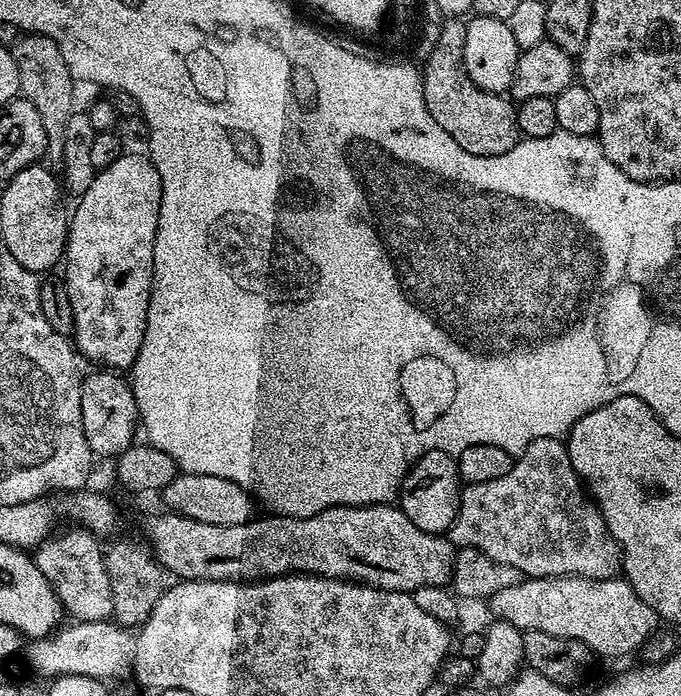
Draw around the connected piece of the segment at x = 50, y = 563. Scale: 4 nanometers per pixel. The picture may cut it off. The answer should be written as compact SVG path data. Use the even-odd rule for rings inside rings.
M83 530L53 534L42 541L35 549L36 565L52 584L56 596L60 599L61 609L68 612L76 622L98 622L112 616L112 591L110 578L104 569L104 552L100 548L101 541L92 533Z

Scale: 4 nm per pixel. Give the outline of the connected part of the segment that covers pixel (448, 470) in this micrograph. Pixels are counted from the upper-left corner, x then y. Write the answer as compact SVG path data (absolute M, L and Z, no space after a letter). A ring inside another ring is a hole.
M430 450L416 459L416 463L409 468L404 481L400 484L398 506L418 526L418 530L426 530L437 534L447 533L454 518L458 514L462 481L456 462L451 451Z

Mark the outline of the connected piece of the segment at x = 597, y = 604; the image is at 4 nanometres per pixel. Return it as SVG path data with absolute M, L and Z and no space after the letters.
M538 576L521 579L519 584L506 590L498 590L498 594L490 597L492 616L498 620L510 622L514 627L529 632L542 630L546 634L554 634L558 638L570 638L582 642L591 648L597 657L628 656L636 652L648 640L648 635L658 625L658 617L630 585L627 579L591 580L585 576Z

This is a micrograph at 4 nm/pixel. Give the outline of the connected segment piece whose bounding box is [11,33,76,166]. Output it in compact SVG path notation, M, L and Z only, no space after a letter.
M27 33L19 37L11 49L15 65L18 66L21 95L23 99L33 103L34 110L38 110L38 114L42 117L42 126L48 139L47 159L52 159L53 165L63 165L62 146L66 134L66 122L70 122L75 107L73 104L76 82L63 61L56 40L49 36Z

